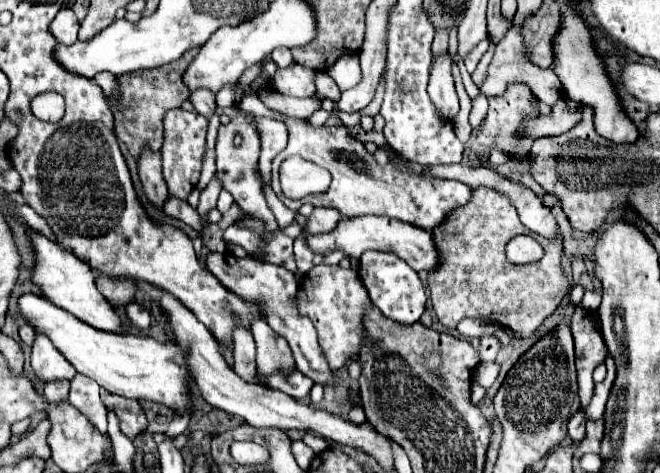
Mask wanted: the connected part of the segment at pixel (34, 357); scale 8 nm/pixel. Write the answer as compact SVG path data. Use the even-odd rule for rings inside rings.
M37 334L33 352L31 352L31 366L35 376L45 384L45 382L57 382L61 378L73 378L75 370L57 354L57 348L45 338L43 334Z

